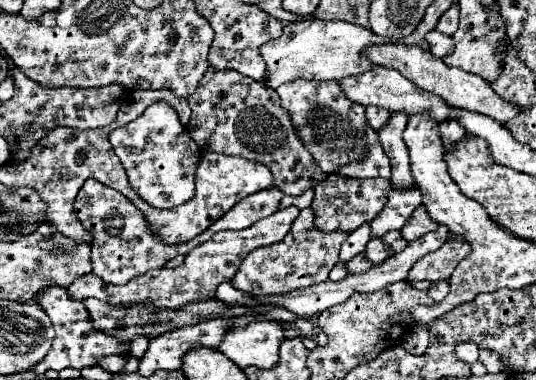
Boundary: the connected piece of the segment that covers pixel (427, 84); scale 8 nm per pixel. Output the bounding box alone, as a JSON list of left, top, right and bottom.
[365,44,519,122]

